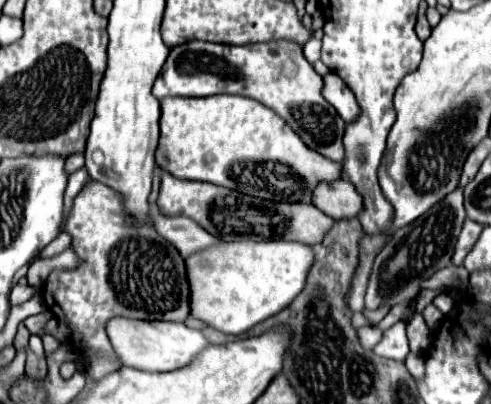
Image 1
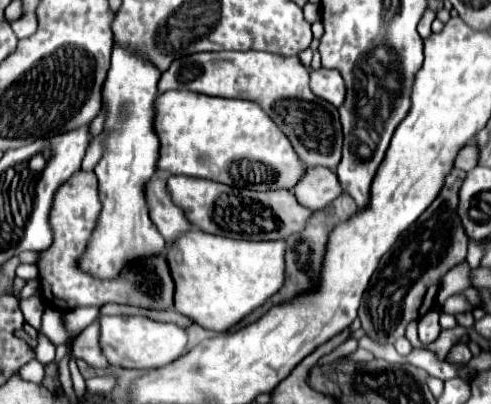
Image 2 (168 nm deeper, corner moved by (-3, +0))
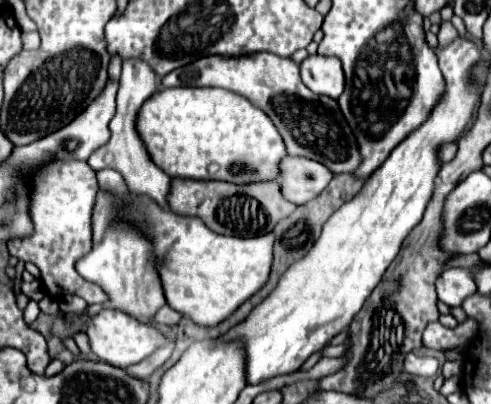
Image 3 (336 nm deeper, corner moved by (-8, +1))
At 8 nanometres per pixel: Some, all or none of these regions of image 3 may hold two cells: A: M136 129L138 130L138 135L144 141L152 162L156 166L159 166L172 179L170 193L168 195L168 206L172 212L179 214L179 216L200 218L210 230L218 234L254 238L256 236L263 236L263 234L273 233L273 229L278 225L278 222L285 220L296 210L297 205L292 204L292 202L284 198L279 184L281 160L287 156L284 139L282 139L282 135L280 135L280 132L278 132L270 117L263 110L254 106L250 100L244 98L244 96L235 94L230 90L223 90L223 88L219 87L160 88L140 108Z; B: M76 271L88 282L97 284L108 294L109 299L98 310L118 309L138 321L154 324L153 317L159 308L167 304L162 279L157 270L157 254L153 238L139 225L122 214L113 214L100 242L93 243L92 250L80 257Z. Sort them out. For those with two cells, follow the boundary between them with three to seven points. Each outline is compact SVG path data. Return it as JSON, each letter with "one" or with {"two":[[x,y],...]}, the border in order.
{"A":{"two":[[172,179],[189,177],[227,180],[241,184],[268,179],[278,181]]},"B":"one"}

